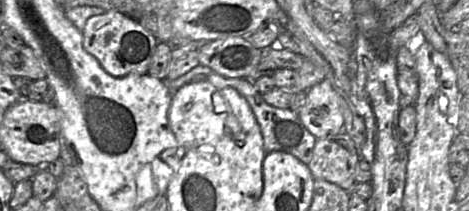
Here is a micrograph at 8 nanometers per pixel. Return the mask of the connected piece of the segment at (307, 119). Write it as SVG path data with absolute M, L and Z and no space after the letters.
M323 79L306 92L305 104L298 112L298 116L307 130L317 139L338 134L344 125L344 117L340 106L340 96L331 82Z

